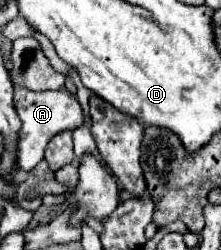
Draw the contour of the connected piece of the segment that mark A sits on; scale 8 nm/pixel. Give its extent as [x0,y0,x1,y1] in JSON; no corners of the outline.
[16,89,84,171]

